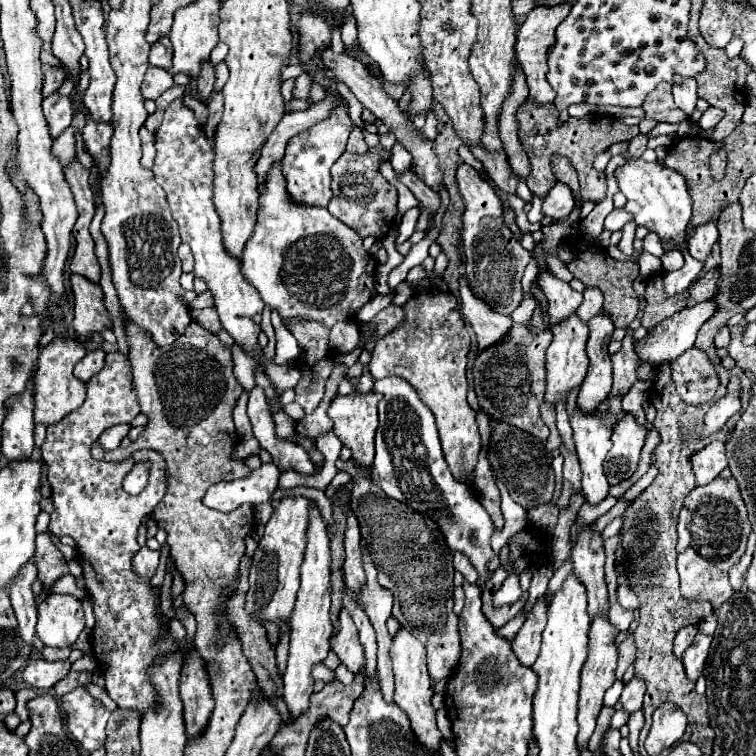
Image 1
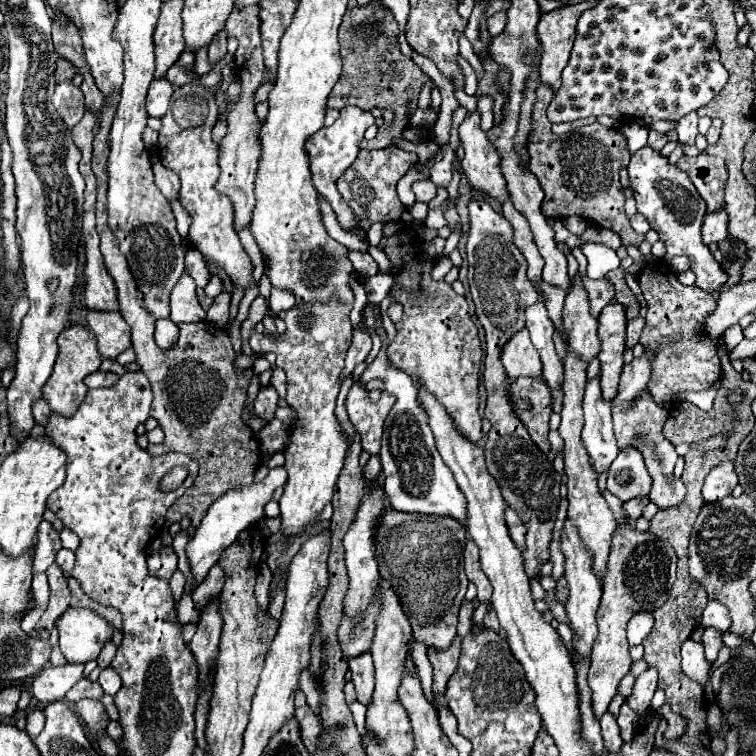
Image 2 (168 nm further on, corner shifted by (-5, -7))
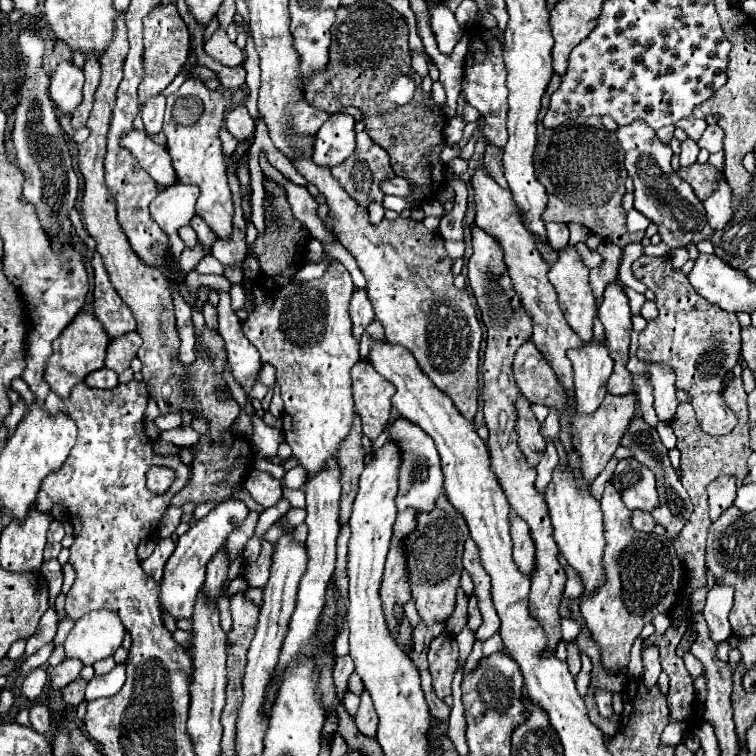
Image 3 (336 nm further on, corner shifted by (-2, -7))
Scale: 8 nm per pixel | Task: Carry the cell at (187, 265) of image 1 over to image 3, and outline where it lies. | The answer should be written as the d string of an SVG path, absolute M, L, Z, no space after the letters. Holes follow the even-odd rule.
M190 225L180 228L178 234L186 247L194 248L198 244L197 235Z

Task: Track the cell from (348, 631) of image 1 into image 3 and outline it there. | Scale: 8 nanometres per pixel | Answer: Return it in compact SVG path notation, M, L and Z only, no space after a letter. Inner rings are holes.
M364 692L360 698L362 698L362 702L360 702L360 708L358 708L358 714L356 714L356 726L358 726L358 730L360 730L364 736L376 738L378 714L374 712L372 698L370 698L368 692Z

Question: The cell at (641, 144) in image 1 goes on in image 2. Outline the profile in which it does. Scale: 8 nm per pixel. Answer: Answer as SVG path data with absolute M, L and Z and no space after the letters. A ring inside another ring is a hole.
M649 132L649 138L647 138L647 146L651 148L651 150L655 150L655 152L659 152L663 146L667 144L667 136L665 134L661 134L661 132Z

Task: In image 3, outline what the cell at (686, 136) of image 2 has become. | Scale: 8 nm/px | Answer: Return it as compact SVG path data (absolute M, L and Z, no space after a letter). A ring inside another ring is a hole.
M692 138L684 140L682 142L682 152L680 152L680 166L692 166L698 158L698 152L700 152L700 148Z

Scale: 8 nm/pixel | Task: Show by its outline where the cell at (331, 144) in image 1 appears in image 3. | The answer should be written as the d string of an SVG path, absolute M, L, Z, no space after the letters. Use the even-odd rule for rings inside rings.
M332 114L314 138L314 162L318 166L342 164L356 146L354 118L348 114Z

